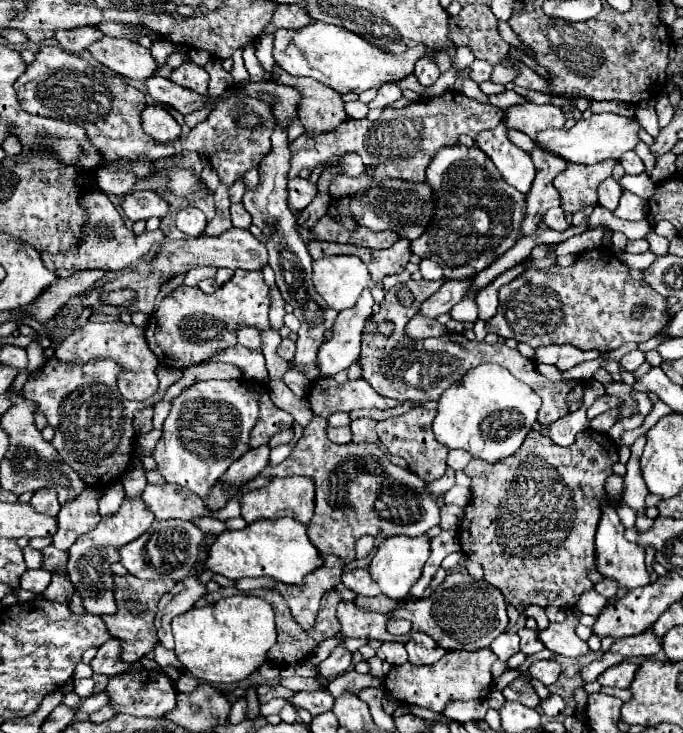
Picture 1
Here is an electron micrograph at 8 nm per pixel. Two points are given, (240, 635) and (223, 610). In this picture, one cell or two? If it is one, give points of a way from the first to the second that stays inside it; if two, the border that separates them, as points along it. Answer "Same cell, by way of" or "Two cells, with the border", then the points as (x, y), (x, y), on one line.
Same cell, by way of (236, 623)

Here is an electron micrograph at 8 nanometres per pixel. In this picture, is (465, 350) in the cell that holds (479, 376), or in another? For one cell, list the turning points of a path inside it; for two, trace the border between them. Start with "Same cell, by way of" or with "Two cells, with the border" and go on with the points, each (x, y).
Two cells, with the border (437, 402), (442, 393), (448, 387), (460, 381), (470, 369), (486, 363), (497, 363), (505, 367), (516, 379), (529, 385), (532, 391)

